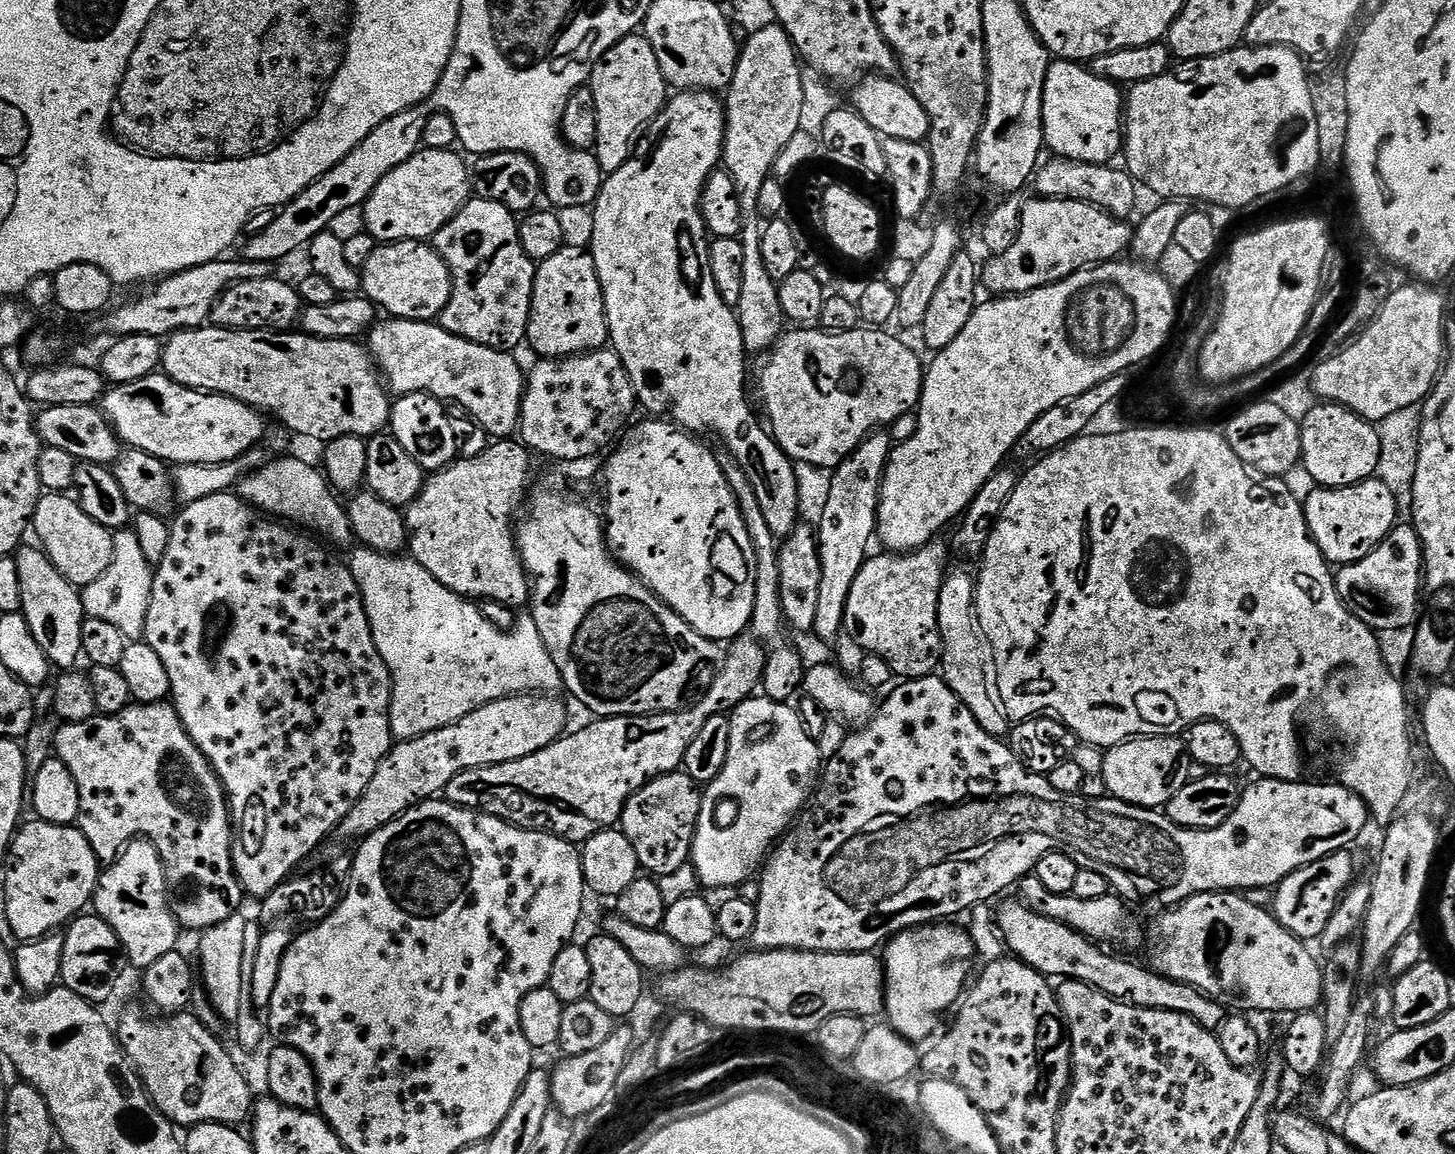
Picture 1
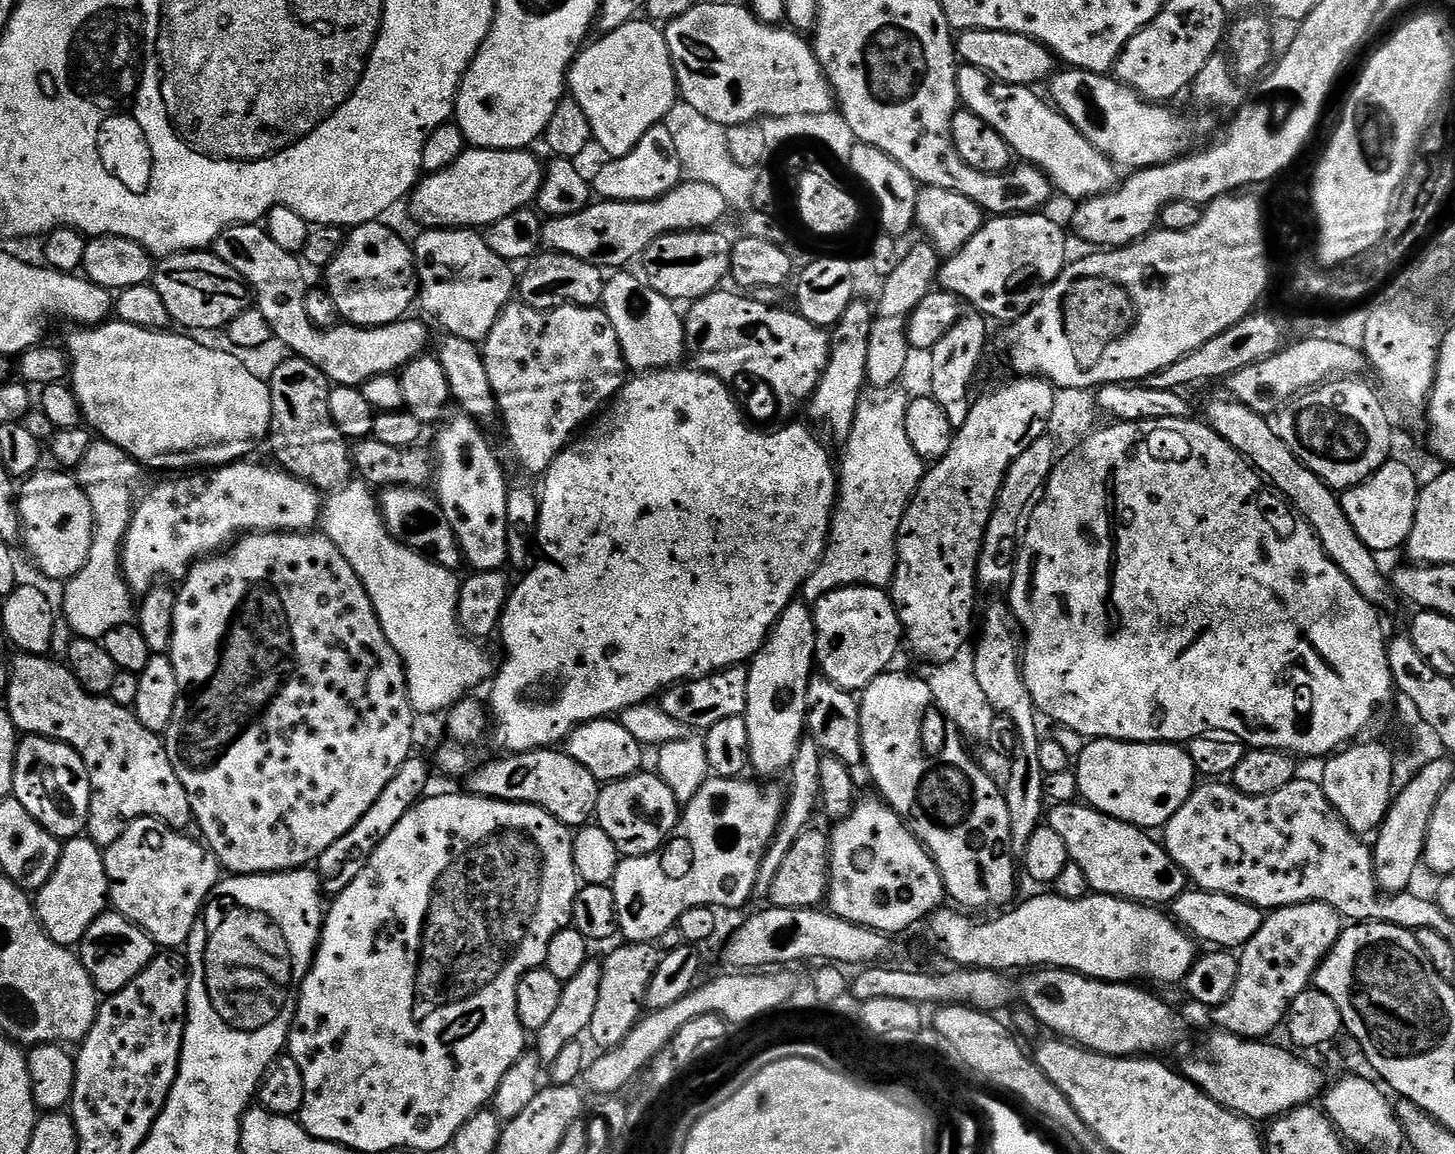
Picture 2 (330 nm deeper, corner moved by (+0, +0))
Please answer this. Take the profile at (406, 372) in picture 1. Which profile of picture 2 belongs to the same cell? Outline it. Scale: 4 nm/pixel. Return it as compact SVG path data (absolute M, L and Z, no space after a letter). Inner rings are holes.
M234 224L225 228L214 245L214 255L222 258L243 278L254 297L255 307L270 326L273 337L289 348L293 357L310 362L322 370L333 385L359 388L374 376L399 373L425 351L428 328L413 318L384 324L380 328L358 328L341 322L334 328L316 328L306 318L304 294L306 283L300 273L302 264L293 253L282 250L263 227L256 224ZM297 260L297 261L296 261Z

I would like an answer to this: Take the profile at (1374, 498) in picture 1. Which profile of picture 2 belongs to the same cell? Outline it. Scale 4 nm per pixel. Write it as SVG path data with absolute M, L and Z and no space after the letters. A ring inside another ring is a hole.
M1389 459L1374 475L1358 486L1347 489L1340 496L1342 510L1350 518L1350 526L1362 538L1362 542L1377 554L1403 549L1408 543L1408 535L1416 517L1416 497L1418 483L1409 466Z

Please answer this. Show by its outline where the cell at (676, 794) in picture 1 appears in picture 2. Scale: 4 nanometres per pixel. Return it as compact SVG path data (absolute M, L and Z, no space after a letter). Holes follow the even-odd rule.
M647 770L635 776L605 783L600 789L600 797L594 813L595 823L618 846L621 857L645 856L658 852L676 830L676 822L682 811L676 795L666 786L658 774Z

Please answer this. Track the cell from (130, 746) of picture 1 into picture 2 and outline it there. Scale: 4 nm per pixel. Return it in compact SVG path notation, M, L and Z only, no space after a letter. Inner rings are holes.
M16 654L10 660L6 699L8 716L17 733L44 736L47 740L69 744L82 758L92 787L86 835L100 849L118 842L125 827L144 816L161 820L177 830L187 829L187 824L193 823L190 798L182 782L178 782L178 774L174 774L165 741L157 733L146 730L146 726L138 722L135 711L118 706L107 696L91 696L78 682L78 678L74 678L67 663L60 663L47 655Z

